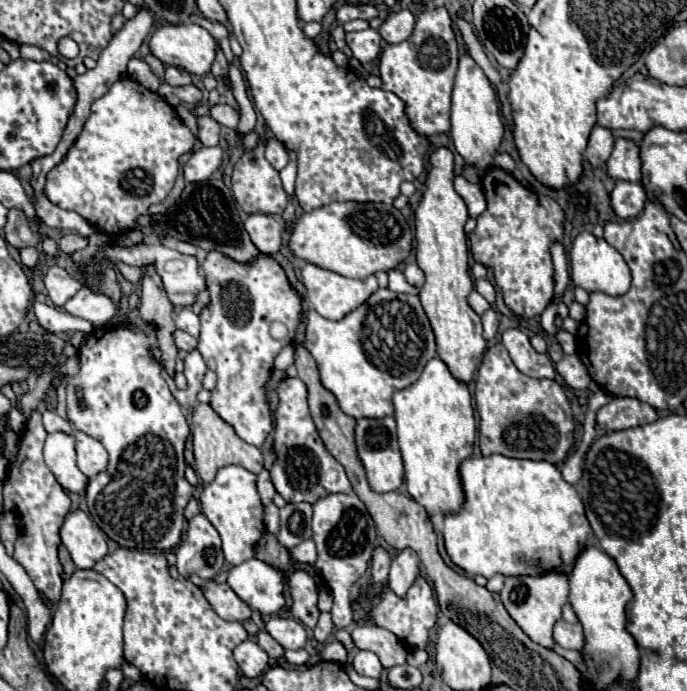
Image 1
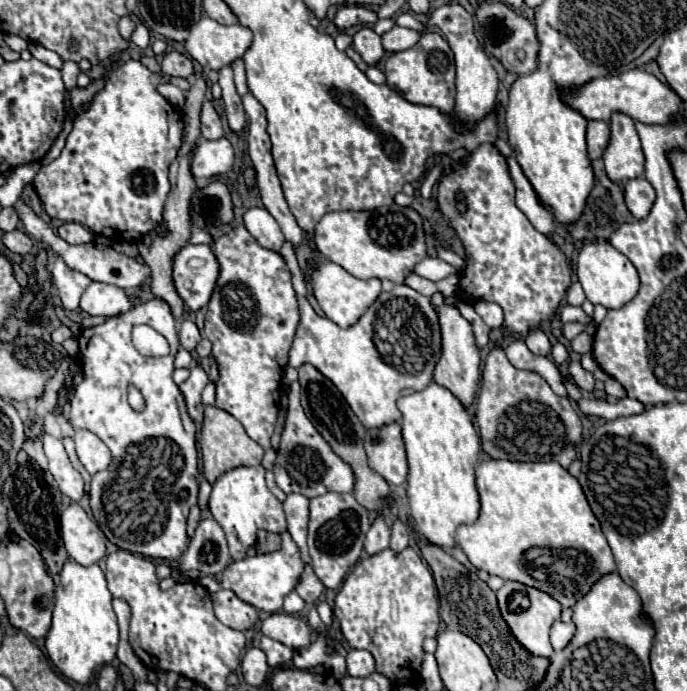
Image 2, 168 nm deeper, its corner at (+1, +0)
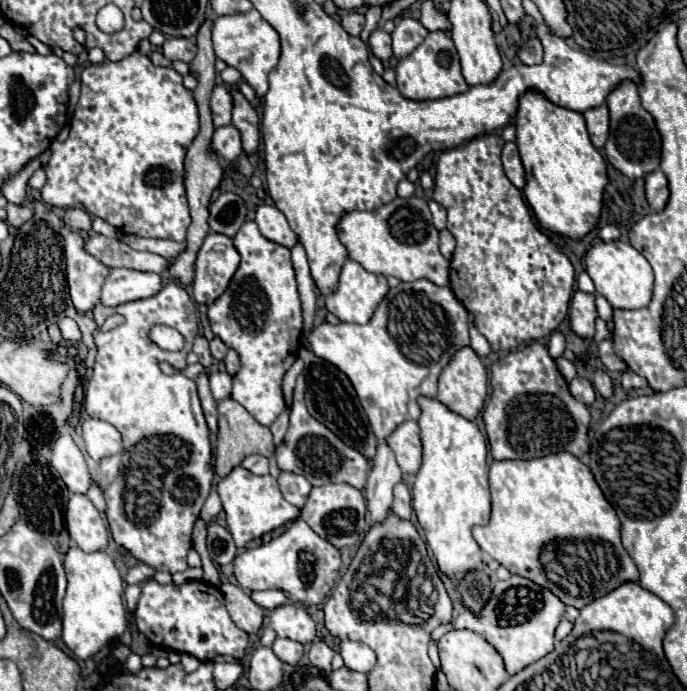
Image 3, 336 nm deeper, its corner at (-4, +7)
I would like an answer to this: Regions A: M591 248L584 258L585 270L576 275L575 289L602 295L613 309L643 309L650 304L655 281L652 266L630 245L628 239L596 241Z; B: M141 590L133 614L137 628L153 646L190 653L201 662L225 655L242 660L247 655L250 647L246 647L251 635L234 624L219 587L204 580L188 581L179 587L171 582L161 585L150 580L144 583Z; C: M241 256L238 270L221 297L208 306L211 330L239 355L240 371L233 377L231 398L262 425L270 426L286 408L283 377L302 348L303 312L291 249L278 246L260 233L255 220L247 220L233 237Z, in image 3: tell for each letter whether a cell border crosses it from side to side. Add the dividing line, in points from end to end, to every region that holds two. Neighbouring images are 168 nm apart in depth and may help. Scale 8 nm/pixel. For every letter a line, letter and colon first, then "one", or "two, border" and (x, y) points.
A: two, border (586, 270), (592, 282), (596, 293)
B: one
C: one

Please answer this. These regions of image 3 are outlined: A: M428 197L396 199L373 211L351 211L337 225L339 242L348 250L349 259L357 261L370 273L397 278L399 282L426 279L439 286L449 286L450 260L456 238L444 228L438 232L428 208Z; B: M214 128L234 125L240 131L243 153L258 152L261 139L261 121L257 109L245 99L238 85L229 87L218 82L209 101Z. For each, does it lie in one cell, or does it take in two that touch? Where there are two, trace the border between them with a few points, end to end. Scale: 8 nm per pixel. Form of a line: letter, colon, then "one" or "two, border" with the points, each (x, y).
A: two, border (439, 232), (439, 251), (449, 260)
B: two, border (232, 87), (233, 107), (231, 123)

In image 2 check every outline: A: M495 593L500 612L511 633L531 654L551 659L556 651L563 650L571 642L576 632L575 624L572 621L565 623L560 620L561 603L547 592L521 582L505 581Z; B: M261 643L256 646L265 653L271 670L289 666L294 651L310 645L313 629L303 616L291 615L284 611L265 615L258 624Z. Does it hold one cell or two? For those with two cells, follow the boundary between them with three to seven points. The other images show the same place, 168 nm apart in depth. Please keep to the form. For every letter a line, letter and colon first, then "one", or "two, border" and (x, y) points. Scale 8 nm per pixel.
A: two, border (559, 619), (549, 628), (549, 641), (555, 651)
B: two, border (261, 635), (272, 637), (294, 650)

